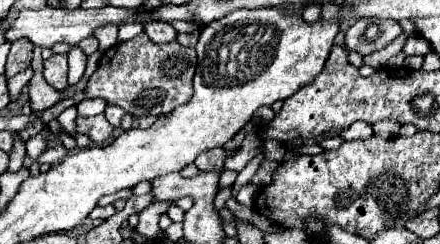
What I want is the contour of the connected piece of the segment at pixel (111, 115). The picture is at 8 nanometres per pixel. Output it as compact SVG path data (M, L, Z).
M107 105L105 107L105 117L107 117L107 121L113 125L113 127L119 127L119 123L121 123L121 117L125 115L125 111L121 109L121 107L117 107L117 105Z

